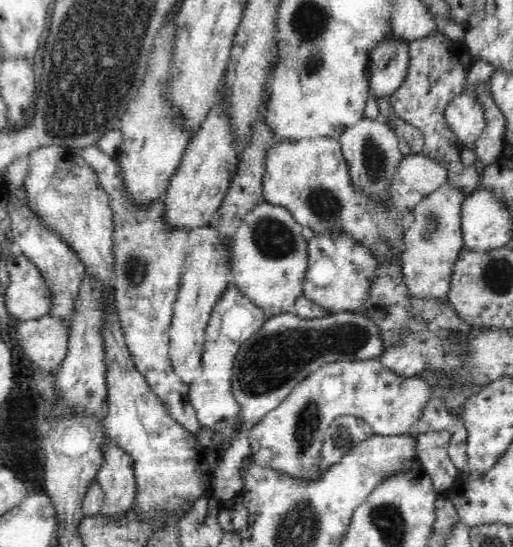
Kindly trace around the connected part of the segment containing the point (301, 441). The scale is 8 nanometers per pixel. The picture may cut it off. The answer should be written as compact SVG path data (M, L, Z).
M379 358L364 361L336 361L322 365L318 371L302 379L291 391L291 394L276 409L269 411L254 424L250 430L252 453L249 456L254 464L266 466L298 478L302 482L312 482L320 476L317 474L317 461L321 457L326 430L340 416L354 416L369 423L376 435L396 436L409 435L409 429L421 419L426 402L434 395L434 391L425 379L419 375L400 377L386 369Z

